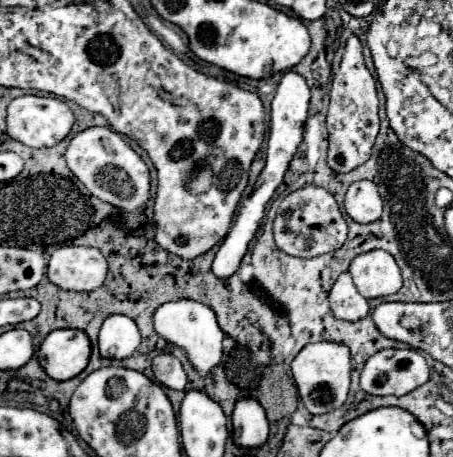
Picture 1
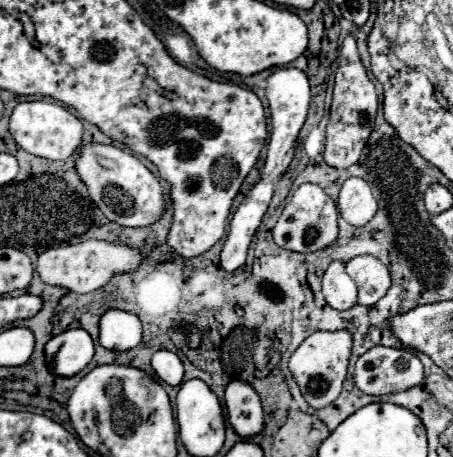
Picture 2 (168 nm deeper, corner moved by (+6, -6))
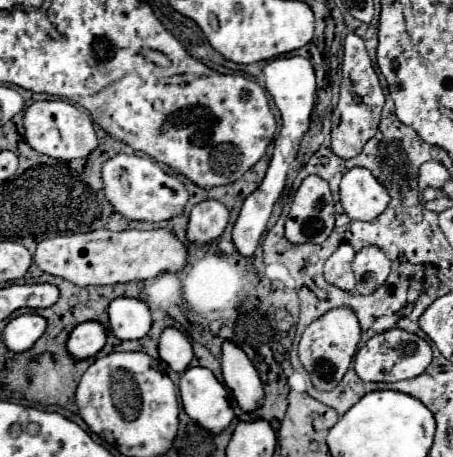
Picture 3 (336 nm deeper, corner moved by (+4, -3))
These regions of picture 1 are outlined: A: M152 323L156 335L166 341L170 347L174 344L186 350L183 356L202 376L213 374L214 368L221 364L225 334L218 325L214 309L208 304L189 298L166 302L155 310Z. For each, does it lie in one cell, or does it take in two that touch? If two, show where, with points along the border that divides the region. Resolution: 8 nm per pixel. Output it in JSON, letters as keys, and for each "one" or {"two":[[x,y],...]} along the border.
{"A":"one"}

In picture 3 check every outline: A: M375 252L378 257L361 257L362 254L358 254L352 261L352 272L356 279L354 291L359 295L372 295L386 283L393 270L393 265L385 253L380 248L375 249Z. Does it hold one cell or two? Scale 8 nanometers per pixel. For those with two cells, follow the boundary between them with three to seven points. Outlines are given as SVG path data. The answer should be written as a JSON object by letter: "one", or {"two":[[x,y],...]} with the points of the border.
{"A":"one"}

